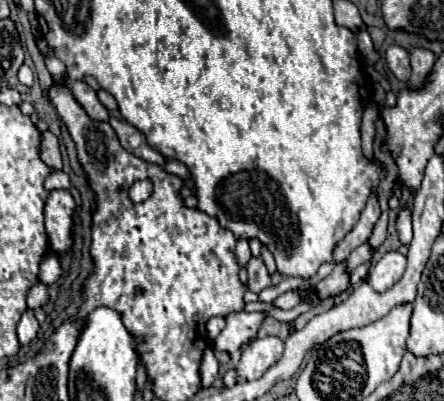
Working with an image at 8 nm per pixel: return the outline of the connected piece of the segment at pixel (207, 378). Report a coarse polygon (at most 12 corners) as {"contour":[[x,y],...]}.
{"contour":[[210,348],[200,366],[202,384],[212,384],[218,360]]}

